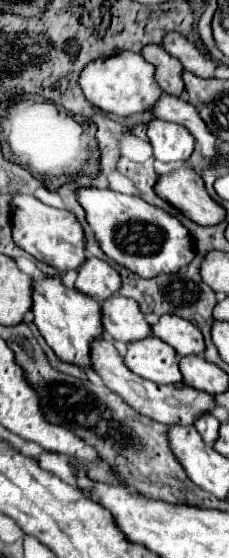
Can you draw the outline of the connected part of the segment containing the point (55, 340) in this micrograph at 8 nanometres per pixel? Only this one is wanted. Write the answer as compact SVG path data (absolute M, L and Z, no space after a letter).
M45 278L41 282L35 282L33 316L39 332L59 360L75 364L83 370L91 368L91 344L103 338L101 304L97 300L81 294L79 290L65 288L59 278Z

